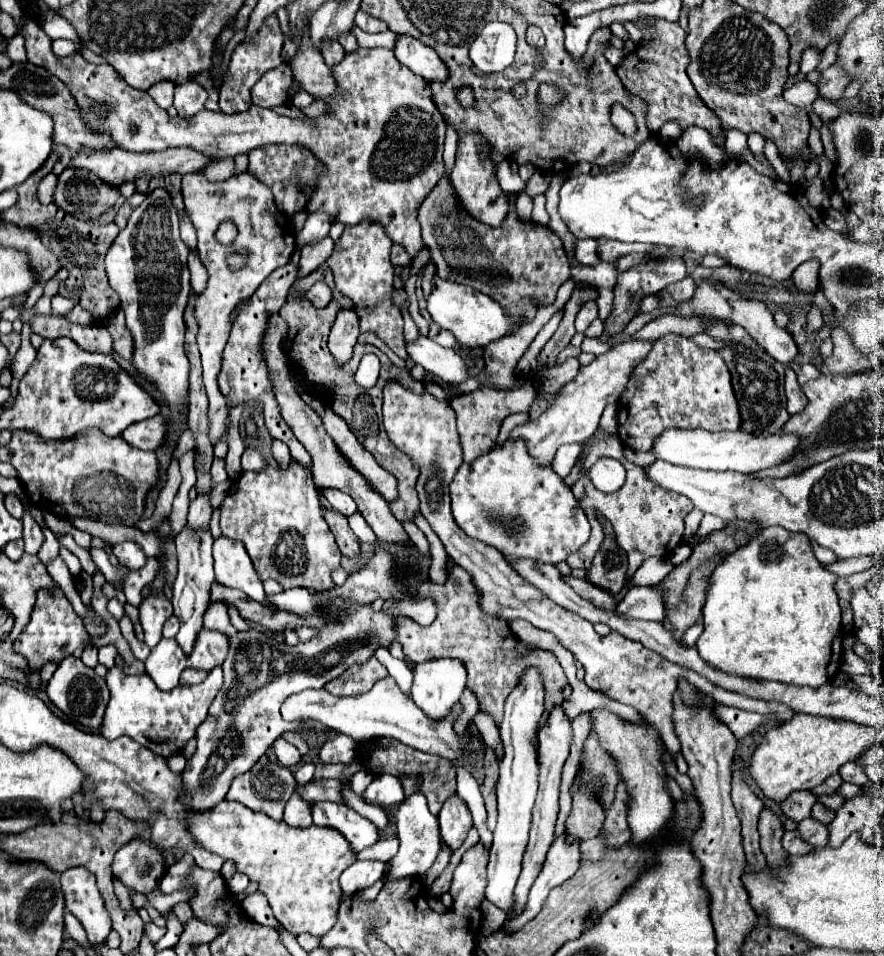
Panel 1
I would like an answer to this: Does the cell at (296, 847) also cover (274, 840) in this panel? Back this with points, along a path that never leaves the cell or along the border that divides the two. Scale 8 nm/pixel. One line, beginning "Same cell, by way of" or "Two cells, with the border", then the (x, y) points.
Same cell, by way of (285, 847)

